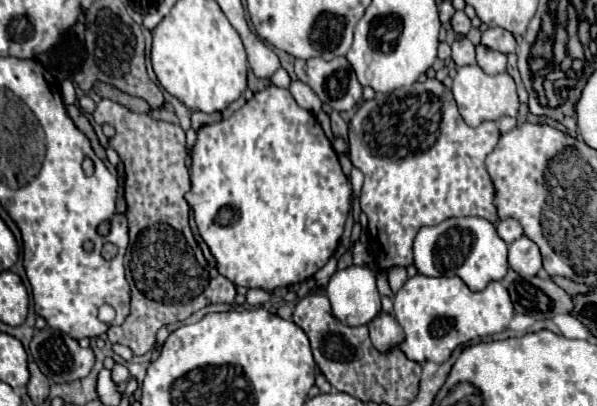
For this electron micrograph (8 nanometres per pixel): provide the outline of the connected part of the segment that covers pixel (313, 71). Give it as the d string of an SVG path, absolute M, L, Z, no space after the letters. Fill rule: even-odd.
M321 58L295 60L295 74L323 104L329 104L337 112L351 110L361 100L363 88L345 58L331 62Z

